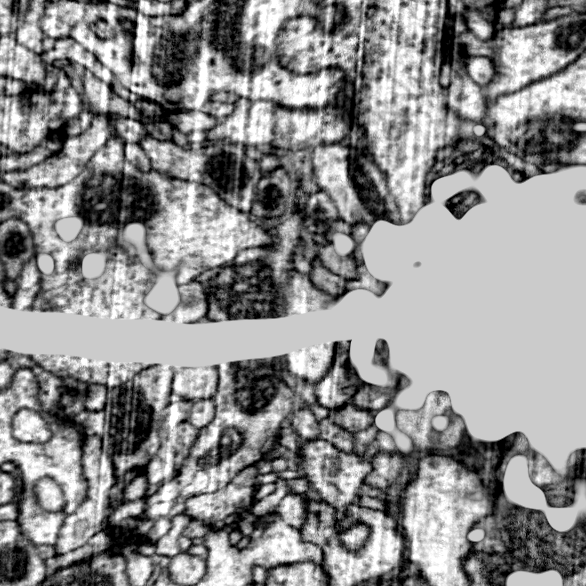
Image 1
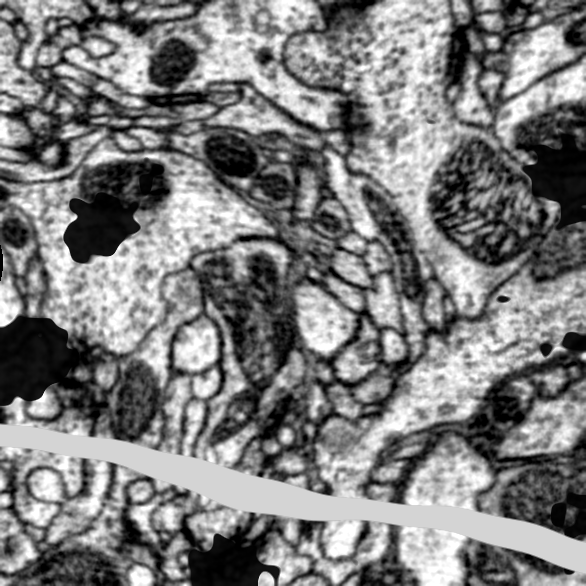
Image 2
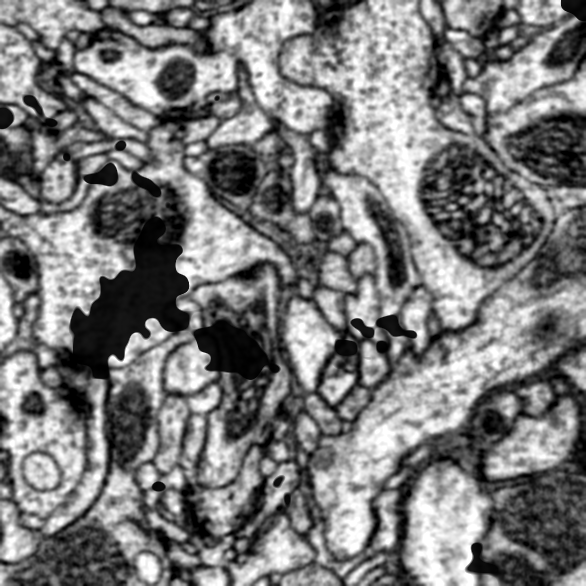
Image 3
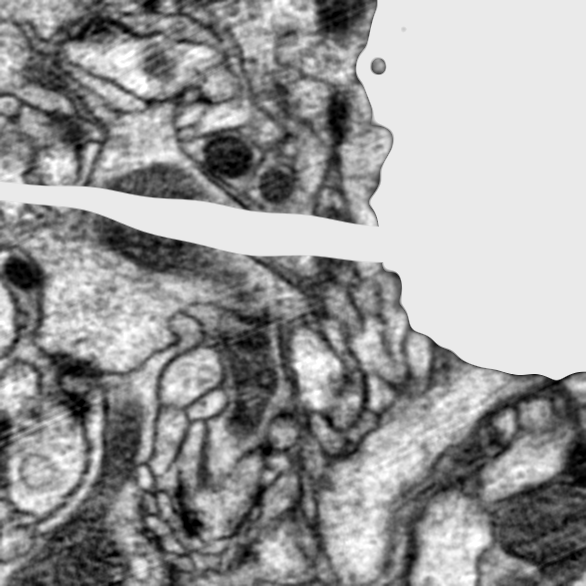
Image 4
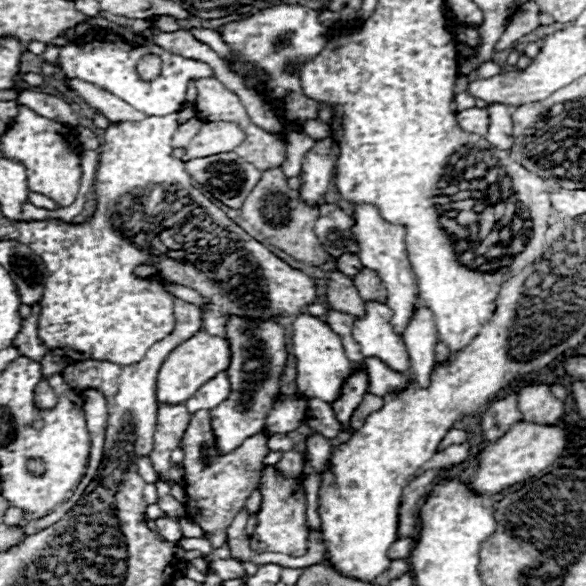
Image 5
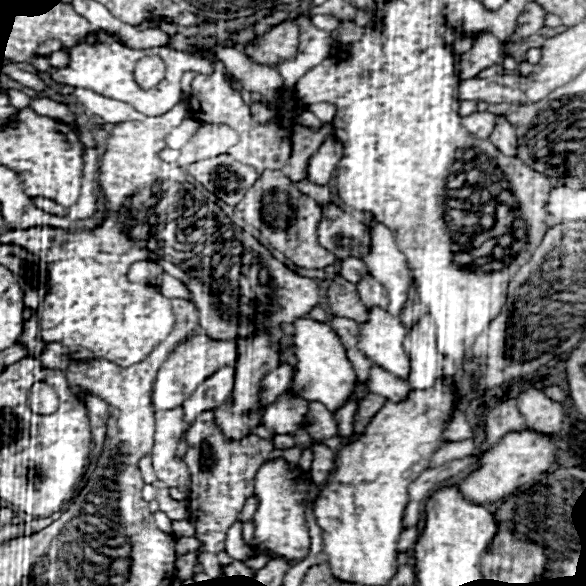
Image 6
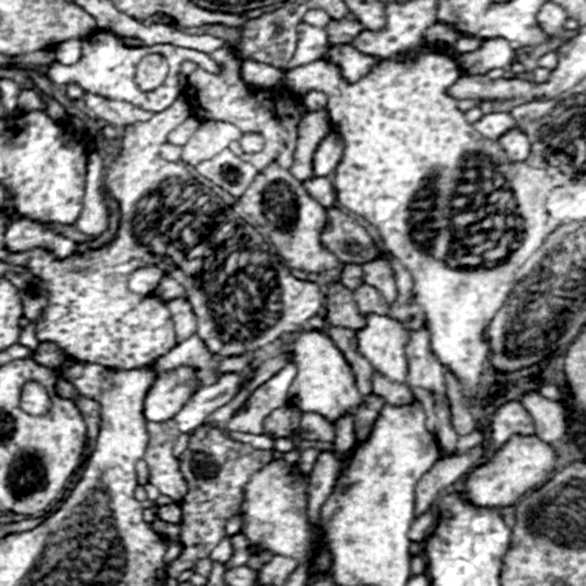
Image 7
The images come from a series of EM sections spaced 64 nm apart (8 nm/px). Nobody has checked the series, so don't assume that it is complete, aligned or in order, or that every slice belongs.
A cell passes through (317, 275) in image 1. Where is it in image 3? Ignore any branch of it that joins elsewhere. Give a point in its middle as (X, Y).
(332, 303)

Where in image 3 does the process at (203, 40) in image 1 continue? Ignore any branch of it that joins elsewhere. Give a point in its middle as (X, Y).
(170, 80)

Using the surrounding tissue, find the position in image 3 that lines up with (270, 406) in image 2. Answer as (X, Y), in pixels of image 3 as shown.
(262, 424)

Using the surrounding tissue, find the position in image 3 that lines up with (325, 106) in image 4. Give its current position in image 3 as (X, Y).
(321, 114)

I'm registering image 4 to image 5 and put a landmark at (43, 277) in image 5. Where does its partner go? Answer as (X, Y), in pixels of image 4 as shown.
(42, 286)

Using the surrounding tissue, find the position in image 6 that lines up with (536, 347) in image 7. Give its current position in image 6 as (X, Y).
(537, 351)

